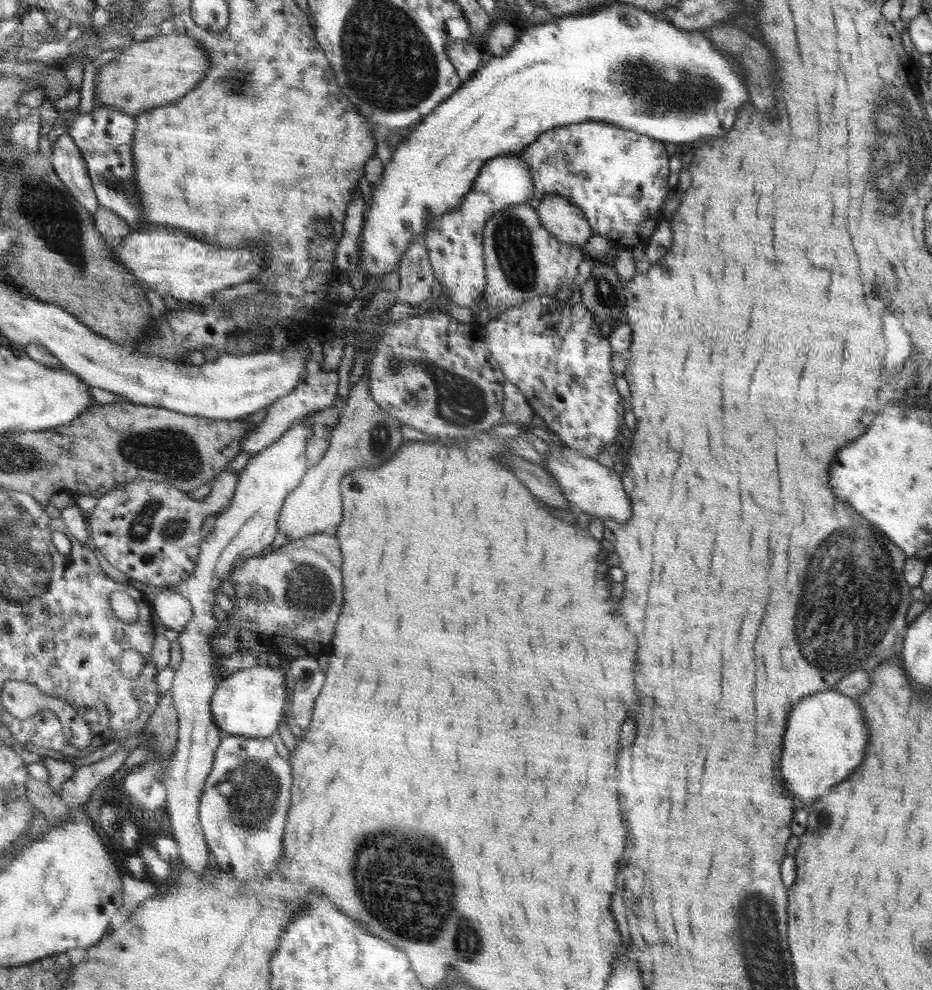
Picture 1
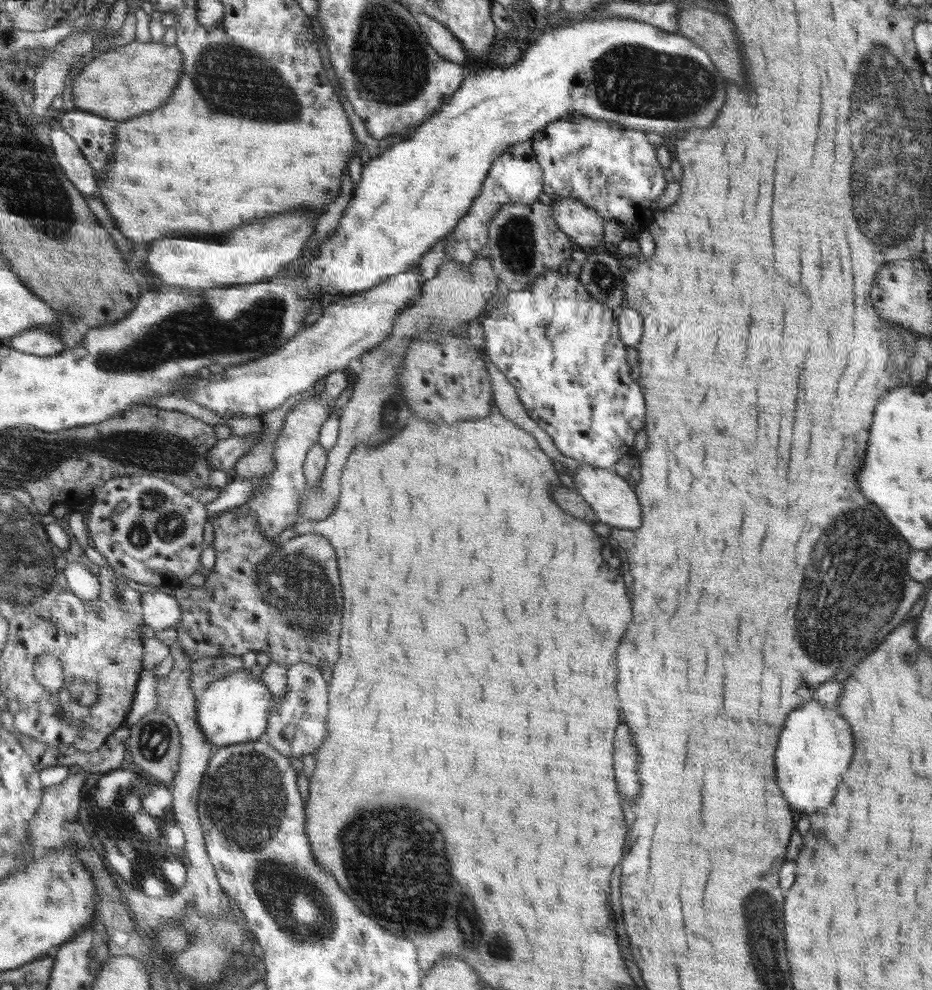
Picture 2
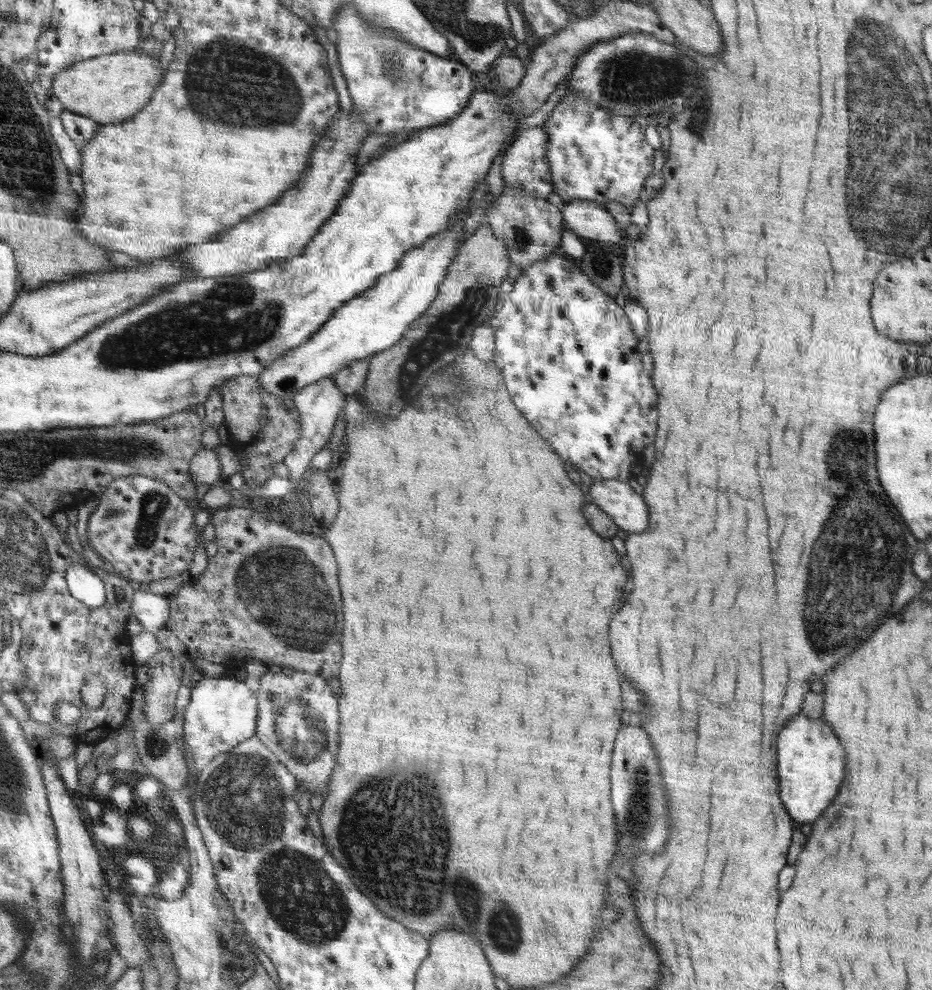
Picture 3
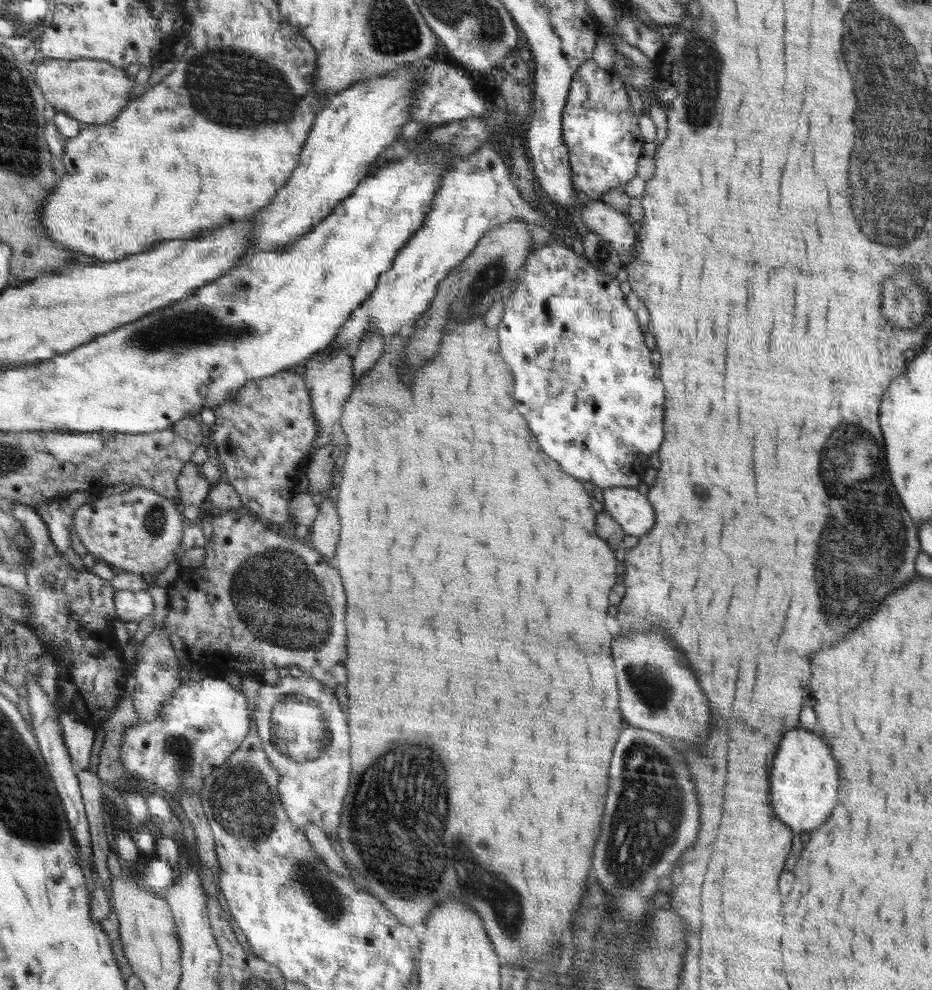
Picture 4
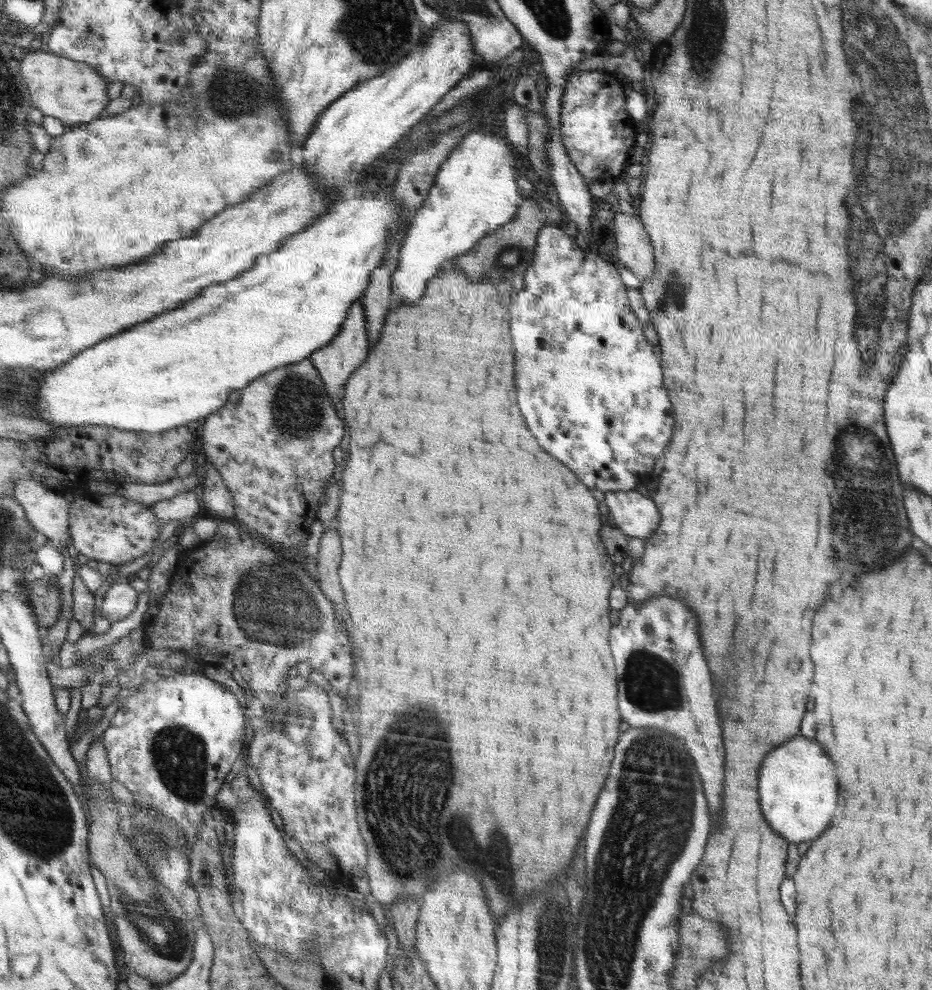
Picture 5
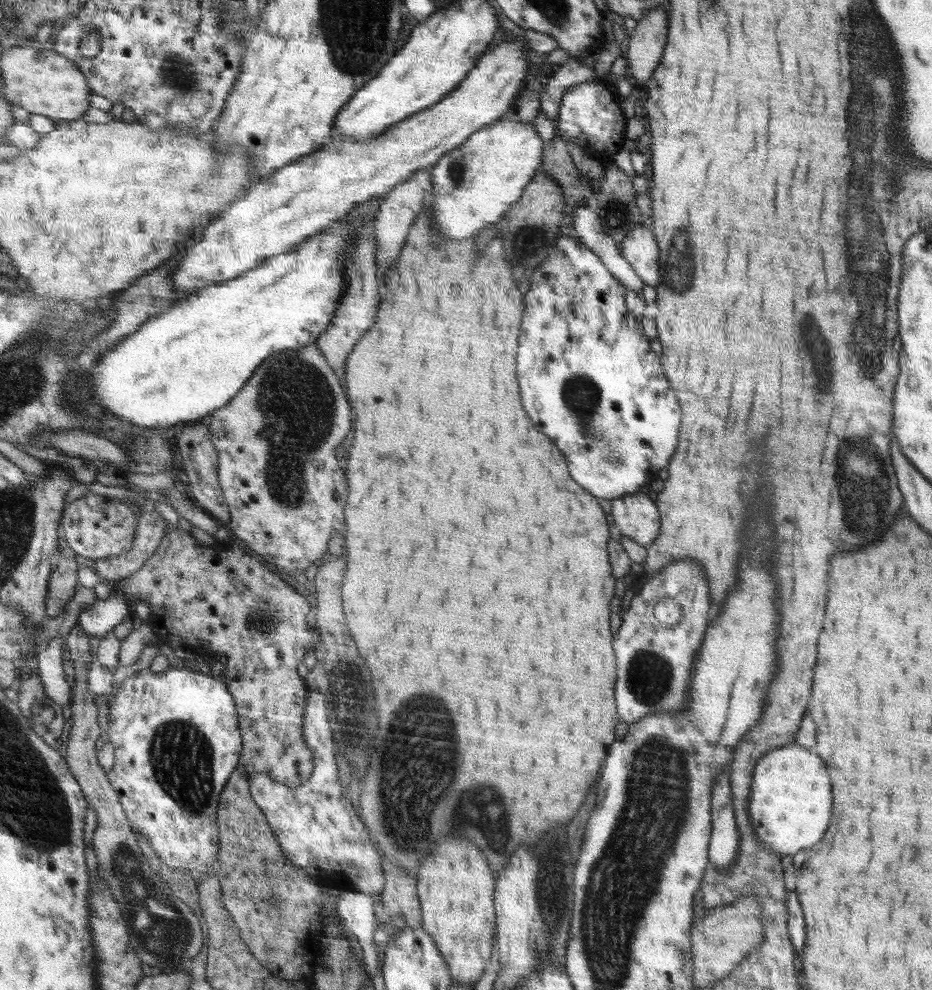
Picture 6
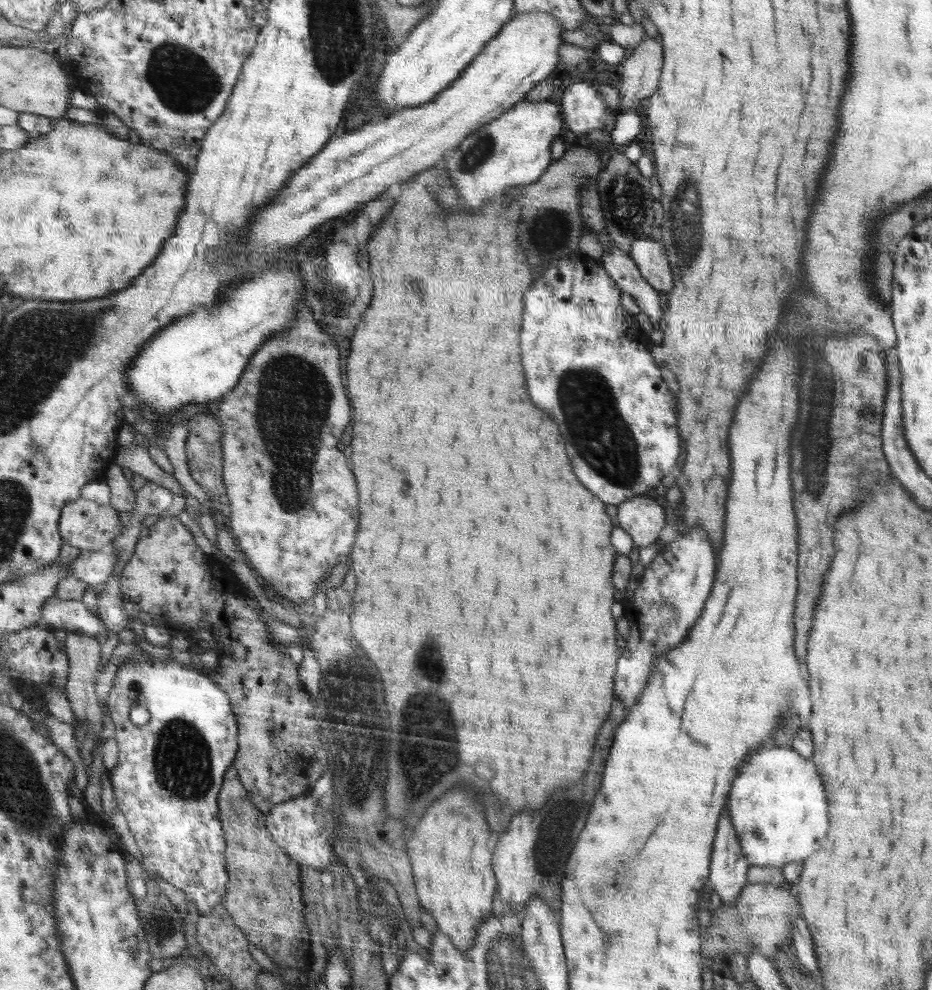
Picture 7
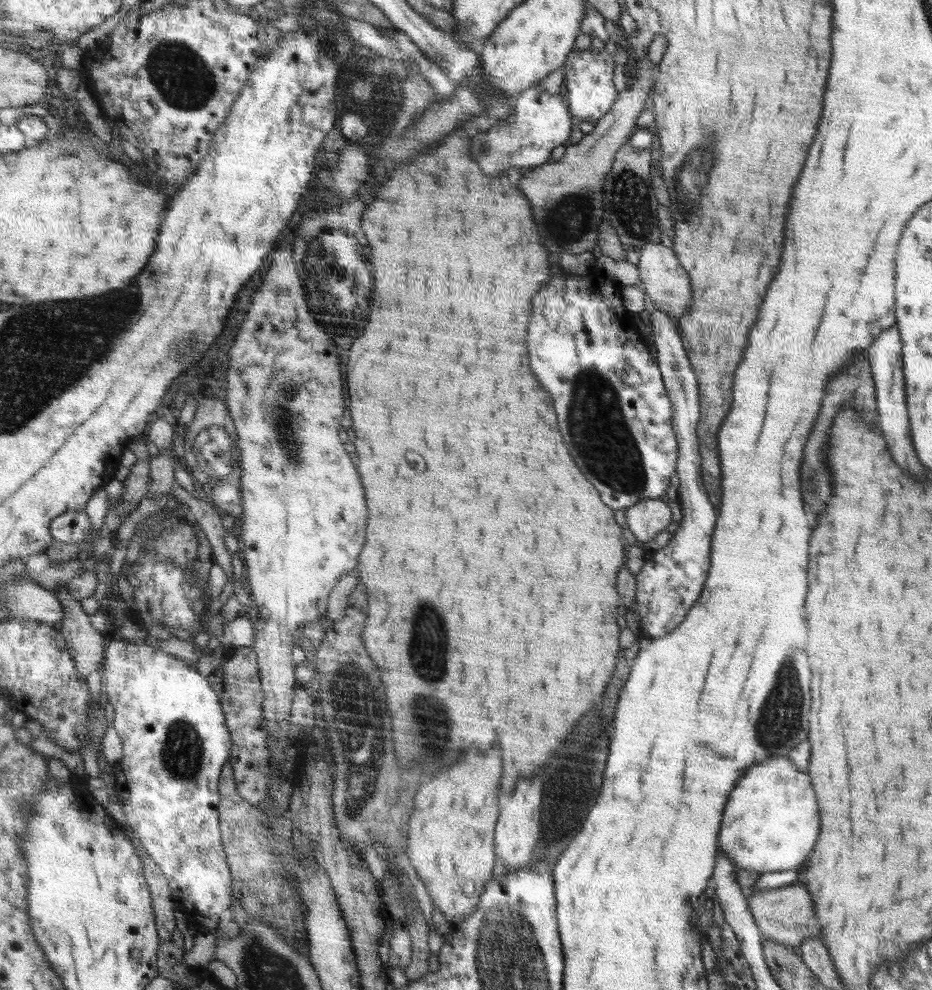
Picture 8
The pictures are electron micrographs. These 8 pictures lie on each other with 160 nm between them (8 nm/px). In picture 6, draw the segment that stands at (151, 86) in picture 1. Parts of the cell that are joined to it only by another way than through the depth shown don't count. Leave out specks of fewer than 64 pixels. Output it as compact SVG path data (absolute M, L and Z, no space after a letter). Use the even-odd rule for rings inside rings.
M12 48L2 56L4 76L3 97L14 105L23 107L30 114L40 114L59 122L82 119L92 106L90 96L94 93L89 78L73 60L60 54L55 48Z

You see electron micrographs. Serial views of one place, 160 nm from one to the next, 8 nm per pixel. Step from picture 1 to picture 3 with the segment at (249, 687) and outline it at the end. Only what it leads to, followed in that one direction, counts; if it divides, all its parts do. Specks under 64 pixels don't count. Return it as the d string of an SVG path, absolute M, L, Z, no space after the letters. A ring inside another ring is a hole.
M234 677L204 678L191 690L181 731L184 745L180 744L179 749L184 757L194 758L199 765L214 760L218 754L228 752L255 736L258 713L257 696L248 690L244 681L238 682Z

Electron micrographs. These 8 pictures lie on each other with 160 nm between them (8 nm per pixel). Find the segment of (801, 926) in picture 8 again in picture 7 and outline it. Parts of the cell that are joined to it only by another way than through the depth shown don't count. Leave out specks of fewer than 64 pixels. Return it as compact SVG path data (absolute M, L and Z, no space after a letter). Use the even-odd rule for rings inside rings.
M747 884L735 904L722 904L712 913L712 920L702 935L702 938L706 938L706 941L702 941L703 957L707 960L703 964L712 966L716 957L729 959L735 952L747 958L747 954L754 949L758 949L767 958L772 957L791 942L792 928L799 914L800 902L789 886Z

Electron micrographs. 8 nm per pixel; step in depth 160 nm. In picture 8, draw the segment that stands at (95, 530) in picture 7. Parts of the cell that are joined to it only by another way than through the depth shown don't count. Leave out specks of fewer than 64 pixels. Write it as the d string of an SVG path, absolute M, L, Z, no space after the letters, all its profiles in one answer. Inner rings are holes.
M70 510L53 520L53 537L66 543L80 543L88 533L93 534L93 522L87 510Z

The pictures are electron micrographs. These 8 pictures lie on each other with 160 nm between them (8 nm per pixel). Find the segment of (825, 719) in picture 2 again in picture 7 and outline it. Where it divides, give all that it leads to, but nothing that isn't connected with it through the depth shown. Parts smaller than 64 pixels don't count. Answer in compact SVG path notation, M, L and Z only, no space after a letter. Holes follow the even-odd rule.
M792 747L762 748L751 754L734 781L734 794L730 794L727 811L750 867L784 866L798 860L806 860L808 856L818 852L826 840L828 804L824 796L822 778L816 774L814 762L806 760Z

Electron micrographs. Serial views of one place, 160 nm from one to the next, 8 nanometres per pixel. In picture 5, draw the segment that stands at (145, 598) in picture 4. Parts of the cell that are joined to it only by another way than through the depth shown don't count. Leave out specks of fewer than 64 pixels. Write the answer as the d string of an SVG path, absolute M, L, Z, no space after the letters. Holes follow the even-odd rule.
M126 580L114 583L100 606L100 616L107 618L111 623L120 622L138 608L138 602L140 593L134 585Z

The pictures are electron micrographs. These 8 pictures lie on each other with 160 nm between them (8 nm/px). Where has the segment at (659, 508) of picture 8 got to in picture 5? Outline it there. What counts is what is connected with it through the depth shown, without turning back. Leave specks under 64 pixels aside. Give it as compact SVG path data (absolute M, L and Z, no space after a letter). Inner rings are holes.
M638 491L605 492L605 502L612 524L628 537L646 538L658 528L658 508Z

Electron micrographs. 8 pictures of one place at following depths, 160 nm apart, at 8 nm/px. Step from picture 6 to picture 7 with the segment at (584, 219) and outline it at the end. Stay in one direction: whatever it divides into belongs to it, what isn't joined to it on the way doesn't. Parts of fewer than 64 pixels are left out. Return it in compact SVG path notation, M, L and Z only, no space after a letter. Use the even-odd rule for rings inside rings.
M612 244L603 249L601 265L618 283L621 289L631 294L638 308L652 321L653 328L662 329L661 318L664 309L660 306L660 292L642 278L640 268L633 258Z

